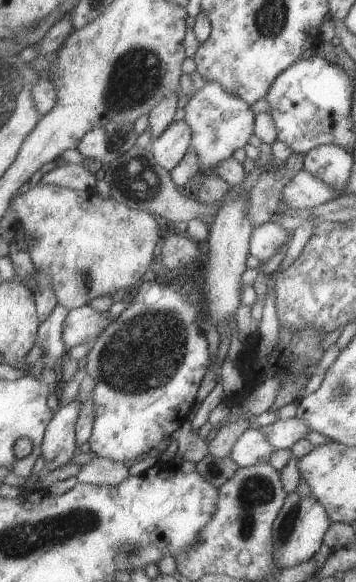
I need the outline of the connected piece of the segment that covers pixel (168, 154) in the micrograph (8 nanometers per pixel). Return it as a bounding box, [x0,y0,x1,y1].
[149,119,191,171]

